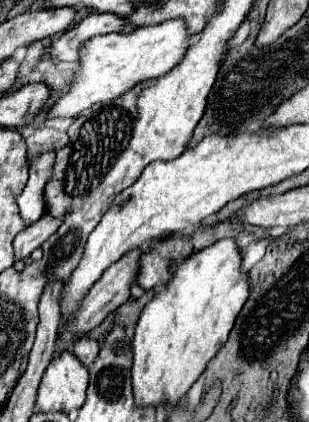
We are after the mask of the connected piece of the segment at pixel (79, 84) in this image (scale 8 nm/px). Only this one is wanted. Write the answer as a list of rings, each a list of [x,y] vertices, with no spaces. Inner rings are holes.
[[[182,19],[164,21],[154,27],[142,27],[132,33],[108,33],[88,39],[88,43],[80,47],[80,59],[78,59],[80,67],[70,83],[70,89],[50,107],[48,119],[58,119],[58,117],[74,119],[96,103],[106,103],[120,97],[136,83],[162,77],[180,63],[188,45],[190,45],[190,35]]]

